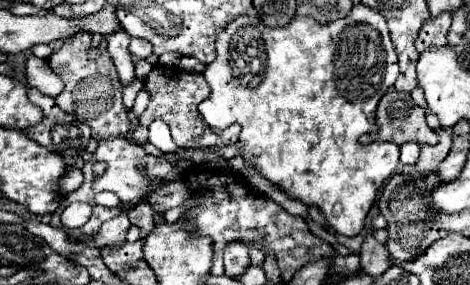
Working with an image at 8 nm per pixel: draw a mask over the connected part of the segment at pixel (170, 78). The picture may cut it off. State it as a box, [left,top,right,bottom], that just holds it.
[139,65,241,149]

